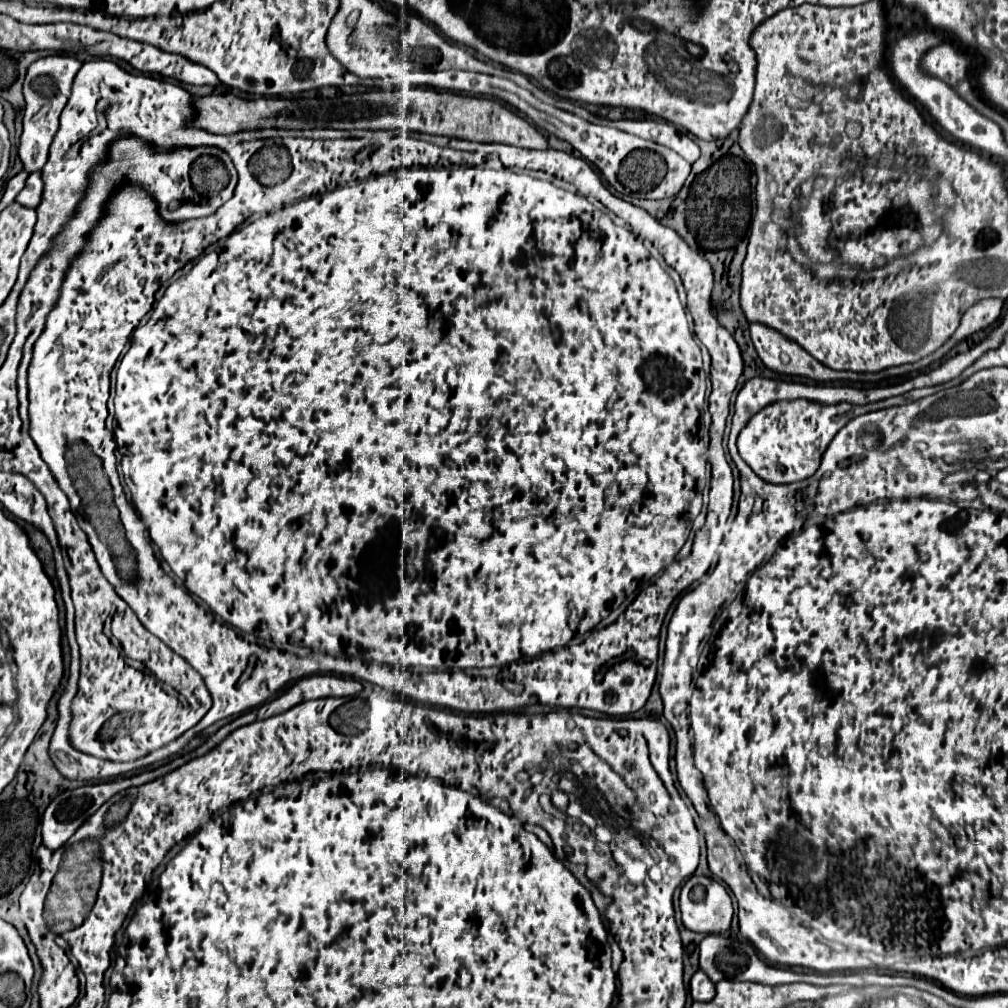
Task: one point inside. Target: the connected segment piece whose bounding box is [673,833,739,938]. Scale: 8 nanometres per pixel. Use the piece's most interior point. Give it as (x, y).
(706, 907)

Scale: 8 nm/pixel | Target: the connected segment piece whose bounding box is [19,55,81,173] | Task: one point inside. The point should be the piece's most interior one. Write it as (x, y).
(47, 87)

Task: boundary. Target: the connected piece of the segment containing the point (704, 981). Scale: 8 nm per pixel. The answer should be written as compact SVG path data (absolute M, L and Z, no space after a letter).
M701 969L691 979L691 997L693 1001L711 1001L715 997L715 985Z

